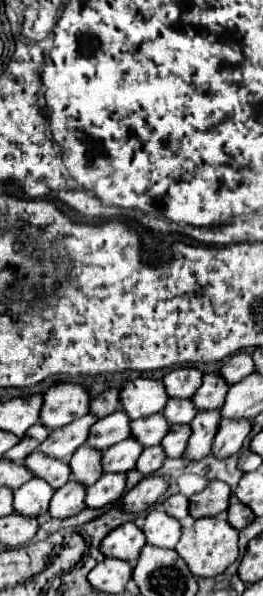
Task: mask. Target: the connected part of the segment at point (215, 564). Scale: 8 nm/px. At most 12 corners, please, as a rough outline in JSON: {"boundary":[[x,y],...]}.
{"boundary":[[224,516],[182,528],[176,552],[198,578],[238,558],[238,530]]}

